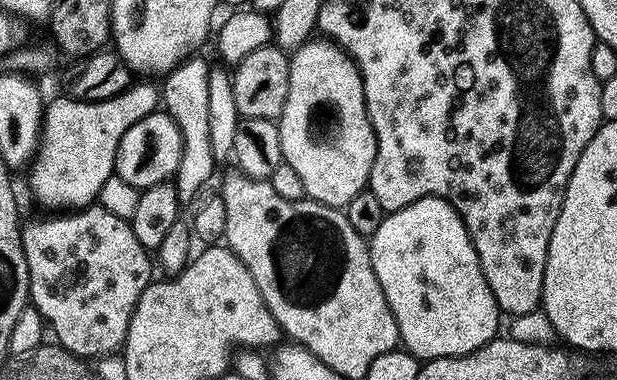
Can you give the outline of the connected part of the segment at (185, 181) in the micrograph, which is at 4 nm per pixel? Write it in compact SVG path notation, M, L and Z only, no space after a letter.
M190 57L181 62L174 70L169 72L164 79L165 86L161 88L161 100L163 103L164 111L176 122L177 128L181 132L181 156L180 166L178 168L175 183L177 186L177 199L180 205L192 205L198 194L199 190L210 180L213 170L216 171L217 165L212 156L212 146L210 144L209 132L209 80L208 74L210 63L205 62L201 58Z

